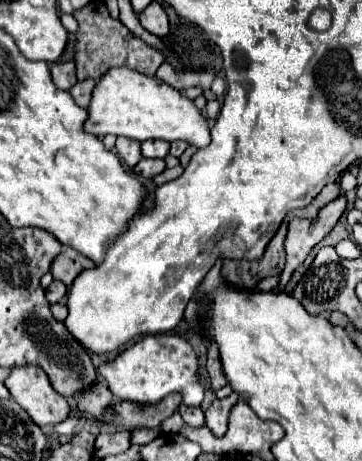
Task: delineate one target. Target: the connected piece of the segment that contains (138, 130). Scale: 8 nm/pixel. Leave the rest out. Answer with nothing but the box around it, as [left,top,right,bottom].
[85,68,209,148]

